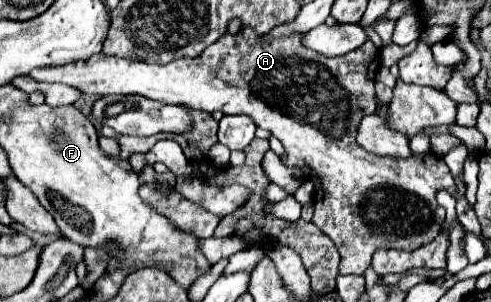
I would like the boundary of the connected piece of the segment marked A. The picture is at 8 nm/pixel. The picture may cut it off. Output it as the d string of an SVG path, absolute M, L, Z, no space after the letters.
M243 27L237 35L225 33L213 45L209 45L199 57L181 57L167 65L149 65L145 61L107 57L97 53L87 61L75 61L61 67L35 69L29 75L37 81L65 83L79 89L81 93L95 95L143 95L155 101L183 105L189 109L201 109L207 113L223 111L225 115L249 115L257 127L269 129L285 147L285 165L301 167L305 179L313 181L313 223L325 233L337 247L341 255L339 273L341 275L363 275L371 265L371 257L379 247L393 247L403 251L413 251L421 245L431 243L443 229L445 209L437 203L437 191L445 189L457 197L457 187L453 175L435 153L411 155L407 159L399 157L379 157L367 153L355 143L355 131L365 115L375 113L375 73L379 69L379 49L367 41L359 49L341 57L323 57L301 45L303 35L291 33L291 37L263 41L251 27Z

